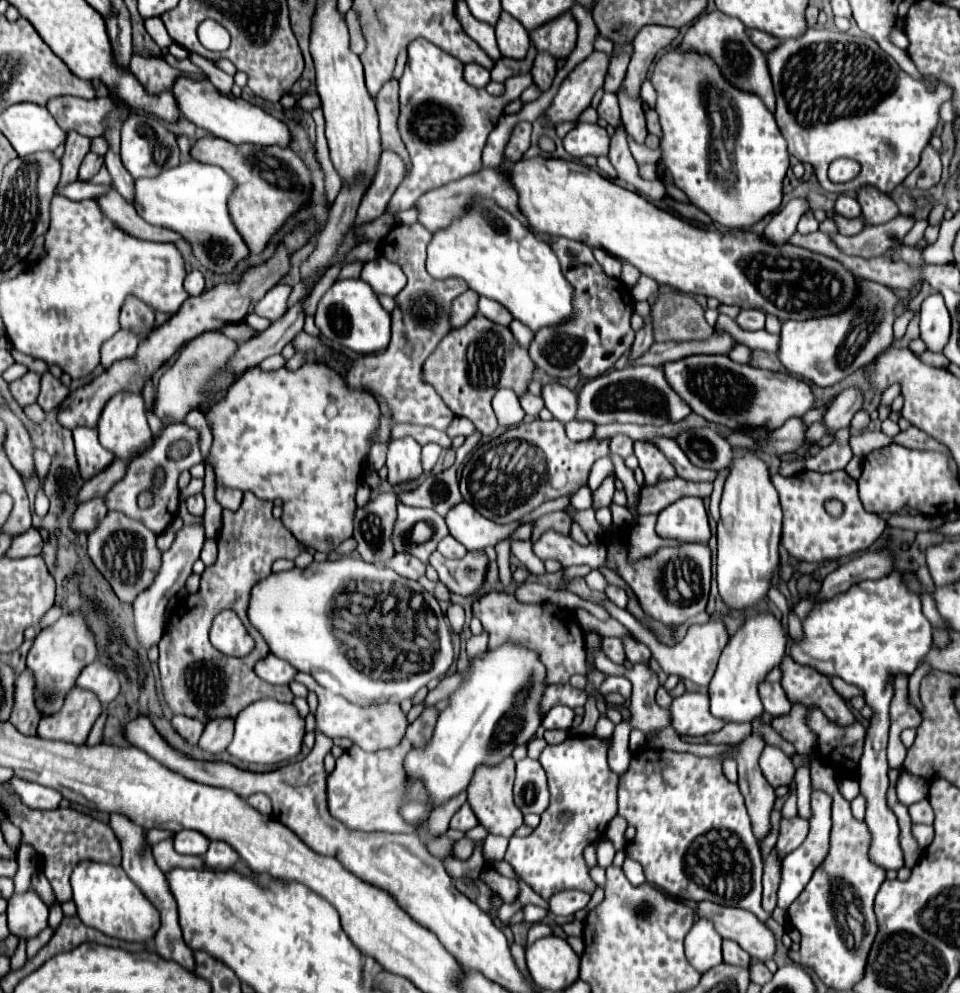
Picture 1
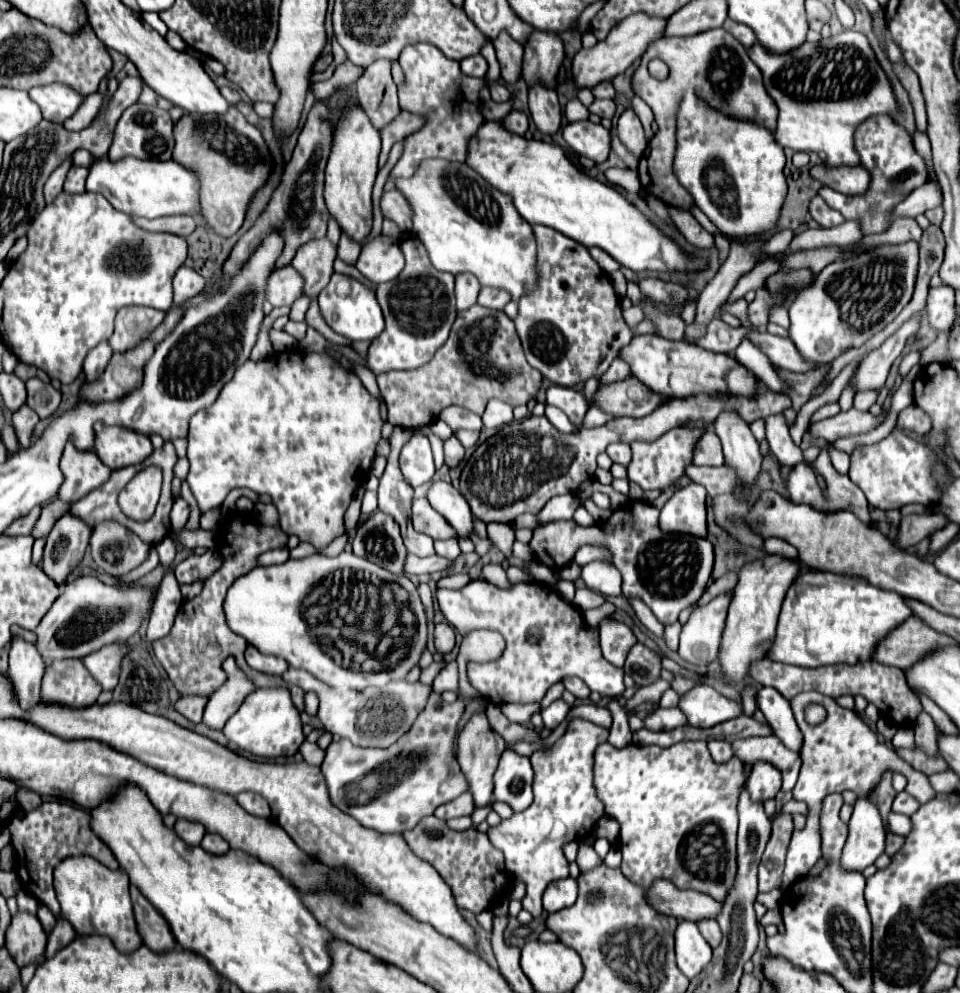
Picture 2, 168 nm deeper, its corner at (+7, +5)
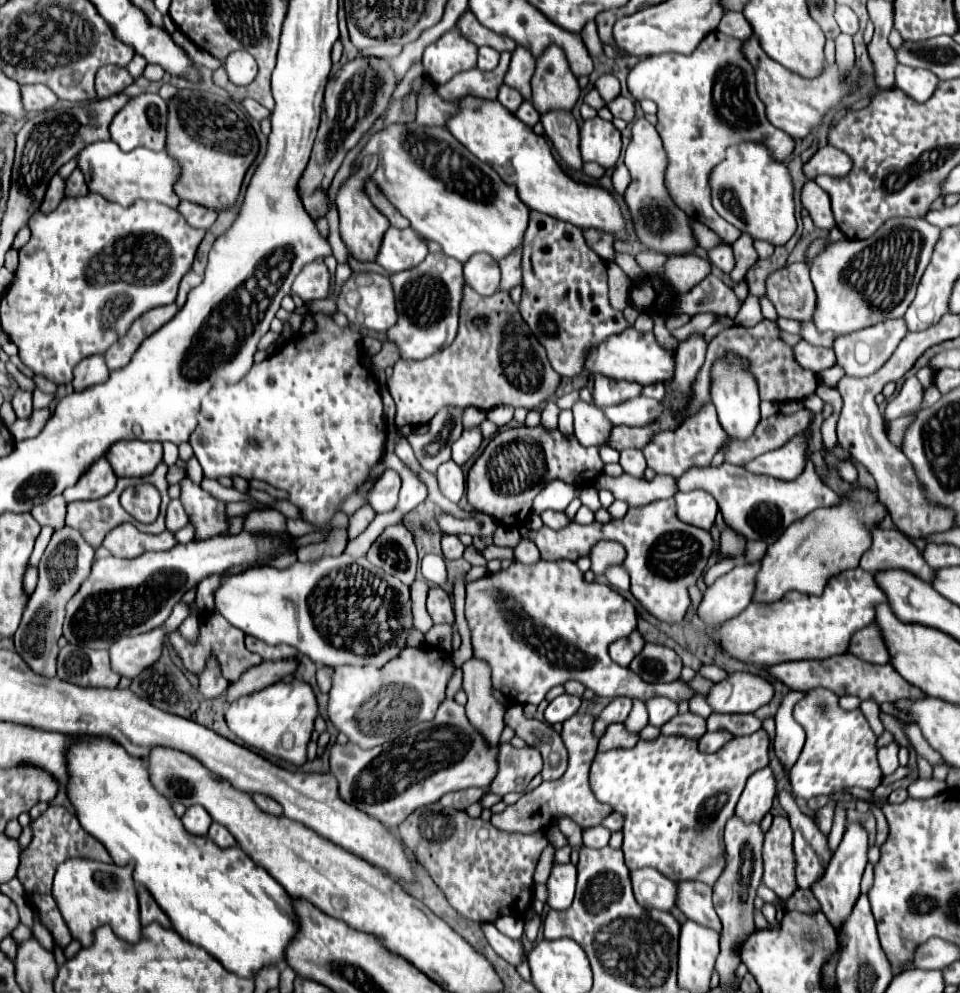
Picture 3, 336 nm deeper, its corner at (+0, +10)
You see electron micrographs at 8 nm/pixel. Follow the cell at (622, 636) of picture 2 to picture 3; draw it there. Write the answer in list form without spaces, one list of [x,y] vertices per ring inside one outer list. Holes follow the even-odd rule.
[[[633,631],[629,637],[617,639],[609,645],[609,655],[615,663],[619,663],[621,667],[629,667],[629,663],[633,661],[633,657],[643,649],[645,641],[639,635],[639,631]]]

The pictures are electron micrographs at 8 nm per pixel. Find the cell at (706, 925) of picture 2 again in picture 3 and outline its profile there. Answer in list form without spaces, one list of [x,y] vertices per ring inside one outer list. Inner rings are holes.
[[[679,881],[677,885],[679,885],[677,907],[687,915],[687,919],[719,931],[721,921],[711,903],[711,887],[703,885],[701,881]]]

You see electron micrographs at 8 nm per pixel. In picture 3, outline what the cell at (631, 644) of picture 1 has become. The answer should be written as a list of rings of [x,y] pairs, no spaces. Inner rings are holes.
[[[645,643],[643,651],[631,661],[629,669],[647,683],[669,683],[679,679],[683,663],[673,649]]]

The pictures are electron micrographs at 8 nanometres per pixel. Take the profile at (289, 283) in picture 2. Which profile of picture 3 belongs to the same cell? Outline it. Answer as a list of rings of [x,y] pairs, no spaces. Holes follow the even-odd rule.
[[[309,263],[303,267],[299,277],[293,283],[293,293],[297,293],[303,301],[309,299],[325,299],[331,289],[331,273],[325,263]]]

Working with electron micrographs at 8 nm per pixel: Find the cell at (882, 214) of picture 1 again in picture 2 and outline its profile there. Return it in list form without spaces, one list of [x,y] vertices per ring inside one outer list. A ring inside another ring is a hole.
[[[816,166],[810,170],[810,174],[822,180],[826,186],[848,196],[862,196],[868,192],[870,186],[870,172],[864,166],[836,168],[836,170],[828,170],[826,166]]]

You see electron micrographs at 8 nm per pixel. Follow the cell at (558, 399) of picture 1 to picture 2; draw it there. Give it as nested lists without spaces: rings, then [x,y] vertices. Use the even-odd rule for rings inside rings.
[[[556,384],[546,390],[546,404],[560,408],[570,420],[574,420],[576,426],[580,426],[588,410],[588,402],[582,392],[566,386],[556,386]]]

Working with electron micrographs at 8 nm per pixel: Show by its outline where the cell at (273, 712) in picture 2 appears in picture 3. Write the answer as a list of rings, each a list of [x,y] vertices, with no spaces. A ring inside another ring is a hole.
[[[295,679],[293,683],[273,683],[259,693],[251,693],[251,697],[239,697],[239,701],[233,701],[227,707],[225,721],[247,747],[281,757],[293,765],[303,765],[307,761],[307,743],[311,739],[317,713],[317,697],[311,685]],[[285,737],[291,737],[291,747],[285,743]]]

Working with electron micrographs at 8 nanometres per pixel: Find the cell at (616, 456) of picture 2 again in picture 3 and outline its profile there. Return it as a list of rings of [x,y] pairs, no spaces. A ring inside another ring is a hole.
[[[623,449],[621,451],[621,461],[619,461],[619,465],[623,467],[623,471],[627,473],[627,475],[631,475],[631,477],[643,477],[643,473],[645,473],[645,457],[643,457],[643,453],[639,453],[639,449]]]

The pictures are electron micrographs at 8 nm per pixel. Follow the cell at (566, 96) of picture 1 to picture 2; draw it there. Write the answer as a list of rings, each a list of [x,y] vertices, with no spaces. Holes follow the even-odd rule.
[[[632,14],[628,16],[626,20],[622,20],[610,34],[606,40],[598,42],[594,48],[582,48],[574,60],[572,60],[572,68],[570,68],[570,74],[572,74],[572,86],[576,90],[582,90],[582,88],[594,88],[596,84],[604,82],[604,80],[612,80],[614,76],[622,74],[636,58],[640,58],[648,44],[652,40],[658,40],[662,36],[662,30],[666,26],[666,20],[662,18],[652,18],[652,16],[646,16],[646,14]]]

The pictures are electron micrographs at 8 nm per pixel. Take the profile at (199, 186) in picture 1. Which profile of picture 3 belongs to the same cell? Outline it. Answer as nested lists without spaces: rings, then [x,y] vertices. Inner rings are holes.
[[[97,141],[81,149],[75,159],[79,161],[77,169],[87,177],[89,191],[99,193],[107,201],[119,203],[123,207],[129,207],[137,199],[159,201],[169,207],[177,207],[181,201],[173,191],[173,183],[179,175],[179,167],[165,151],[155,153],[151,149],[139,147],[125,153],[113,141]]]

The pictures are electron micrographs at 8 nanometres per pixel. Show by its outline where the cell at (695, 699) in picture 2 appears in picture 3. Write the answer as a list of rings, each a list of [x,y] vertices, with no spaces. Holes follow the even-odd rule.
[[[735,671],[725,681],[713,685],[707,703],[715,713],[755,713],[775,695],[773,685],[753,673]]]

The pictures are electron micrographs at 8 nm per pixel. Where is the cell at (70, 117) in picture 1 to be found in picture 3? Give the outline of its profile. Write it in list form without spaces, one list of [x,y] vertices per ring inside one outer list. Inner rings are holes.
[[[21,85],[21,97],[23,97],[23,107],[29,113],[49,109],[59,101],[59,97],[45,85]]]

